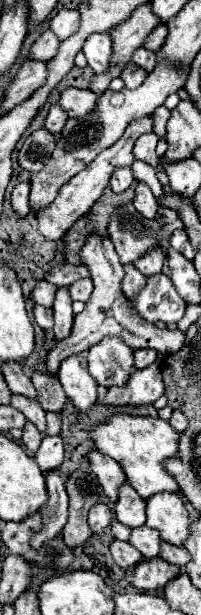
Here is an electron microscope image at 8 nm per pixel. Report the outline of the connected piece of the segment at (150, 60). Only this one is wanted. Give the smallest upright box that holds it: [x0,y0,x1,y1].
[132,48,156,72]

